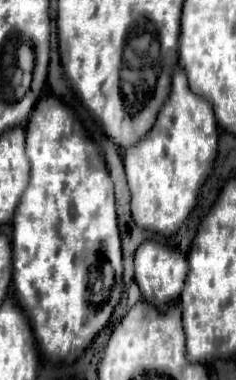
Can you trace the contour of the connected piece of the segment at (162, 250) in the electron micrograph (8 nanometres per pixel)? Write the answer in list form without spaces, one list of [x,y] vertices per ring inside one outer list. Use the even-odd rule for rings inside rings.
[[[145,241],[135,253],[135,281],[141,289],[141,299],[155,305],[157,309],[167,309],[169,303],[179,299],[183,283],[187,277],[187,257],[179,251],[173,251],[161,243]]]

